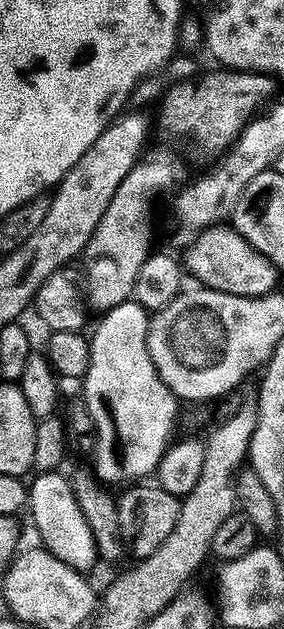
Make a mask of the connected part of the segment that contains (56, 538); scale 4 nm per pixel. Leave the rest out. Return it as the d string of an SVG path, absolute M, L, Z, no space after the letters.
M40 471L36 478L28 485L27 508L32 509L32 521L36 524L36 529L40 532L43 548L48 552L56 554L58 559L62 559L68 565L75 565L81 571L88 571L92 564L98 561L96 552L95 537L91 533L90 525L86 521L82 507L79 506L75 495L70 488L70 481L67 476L63 477L60 471Z

